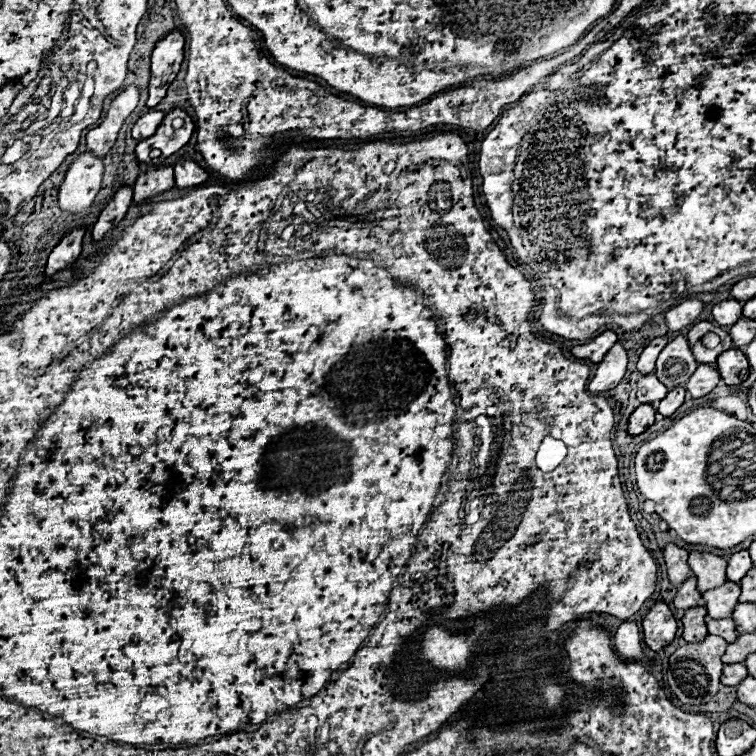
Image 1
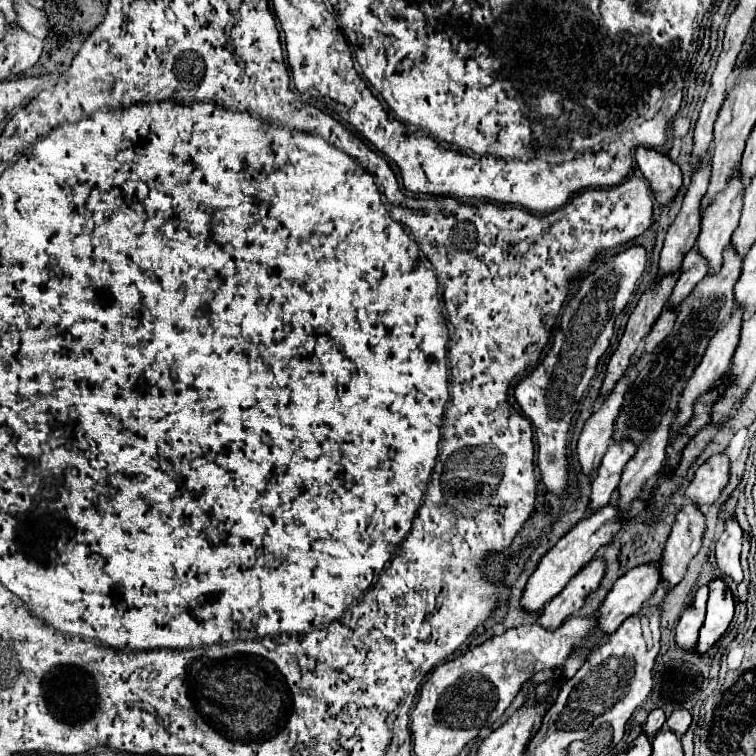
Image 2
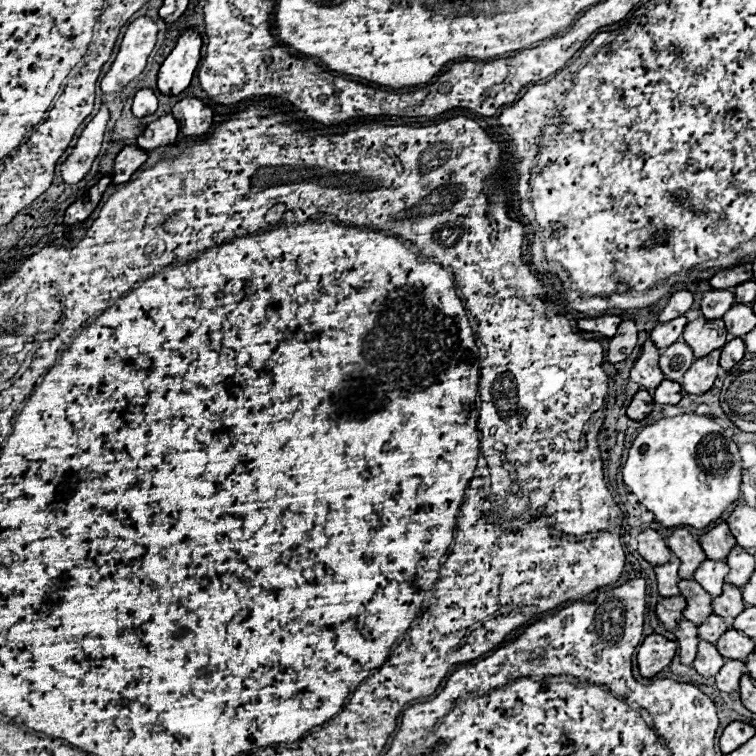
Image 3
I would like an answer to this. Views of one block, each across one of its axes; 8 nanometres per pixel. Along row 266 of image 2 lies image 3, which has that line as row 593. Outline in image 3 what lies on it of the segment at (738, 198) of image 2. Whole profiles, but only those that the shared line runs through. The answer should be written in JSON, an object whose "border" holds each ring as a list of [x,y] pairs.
{"border":[[[704,560],[694,574],[694,580],[710,594],[710,596],[720,596],[722,594],[722,586],[724,586],[724,578],[728,574],[728,564],[726,562],[708,562]]]}

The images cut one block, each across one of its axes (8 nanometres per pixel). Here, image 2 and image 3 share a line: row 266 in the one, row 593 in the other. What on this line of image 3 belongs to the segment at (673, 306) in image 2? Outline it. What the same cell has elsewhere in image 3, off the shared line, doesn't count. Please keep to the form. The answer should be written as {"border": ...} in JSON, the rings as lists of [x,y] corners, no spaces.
{"border":[[[680,580],[678,588],[680,594],[686,598],[686,608],[682,616],[694,624],[702,624],[712,614],[712,596],[708,596],[706,590],[700,588],[694,580]]]}

